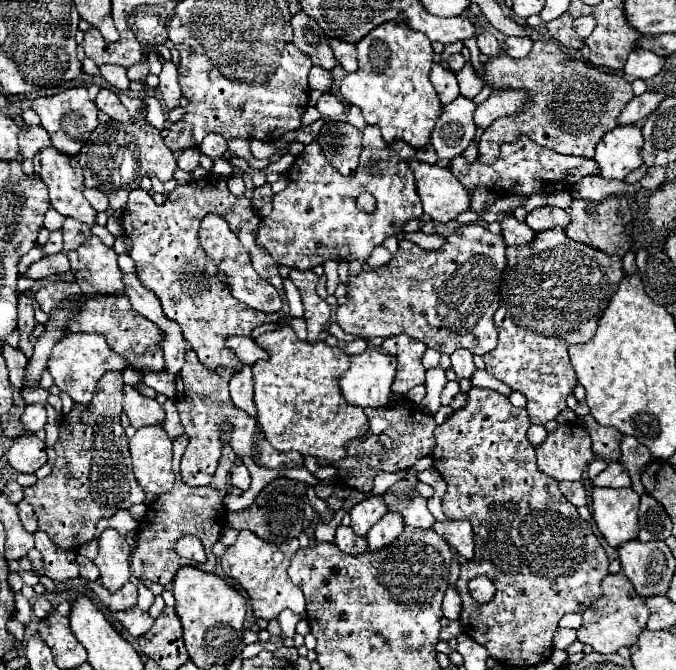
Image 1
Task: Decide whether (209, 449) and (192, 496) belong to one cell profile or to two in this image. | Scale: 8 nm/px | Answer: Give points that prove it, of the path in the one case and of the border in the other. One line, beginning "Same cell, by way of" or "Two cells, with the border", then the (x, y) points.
Two cells, with the border (181, 470), (181, 479), (187, 485), (191, 487), (210, 485), (222, 453), (222, 448), (226, 442), (228, 444)

